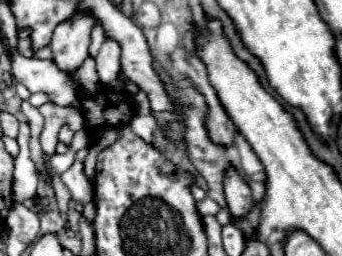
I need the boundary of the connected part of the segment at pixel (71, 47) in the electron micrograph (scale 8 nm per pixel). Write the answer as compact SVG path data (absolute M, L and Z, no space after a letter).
M72 16L72 20L66 20L64 24L58 24L54 36L52 36L52 54L56 66L72 76L88 58L88 44L90 44L90 32L94 28L92 16Z

